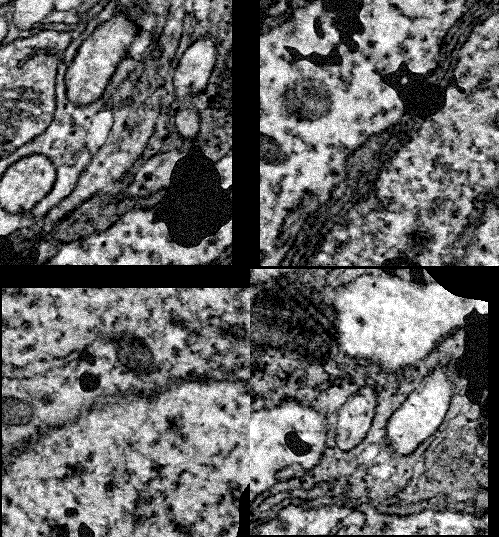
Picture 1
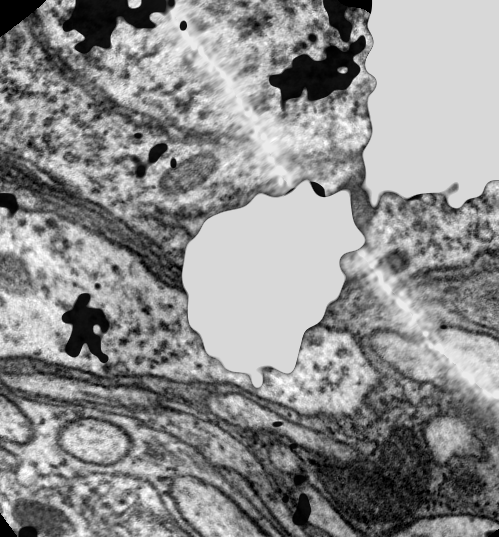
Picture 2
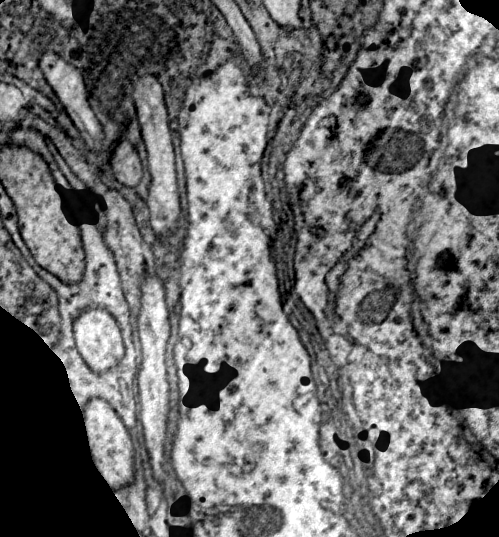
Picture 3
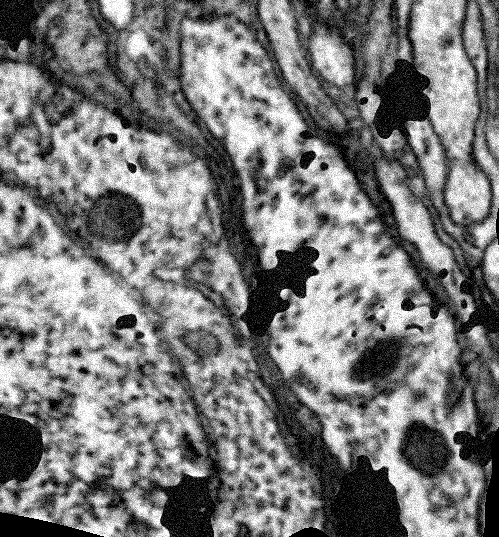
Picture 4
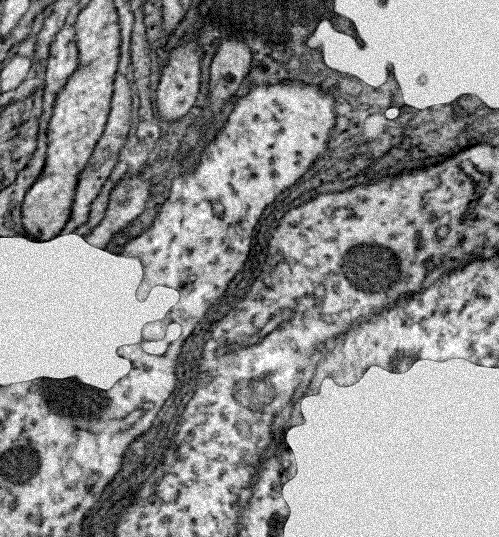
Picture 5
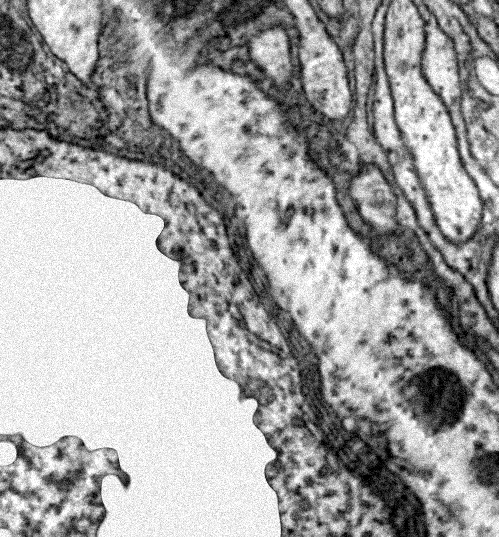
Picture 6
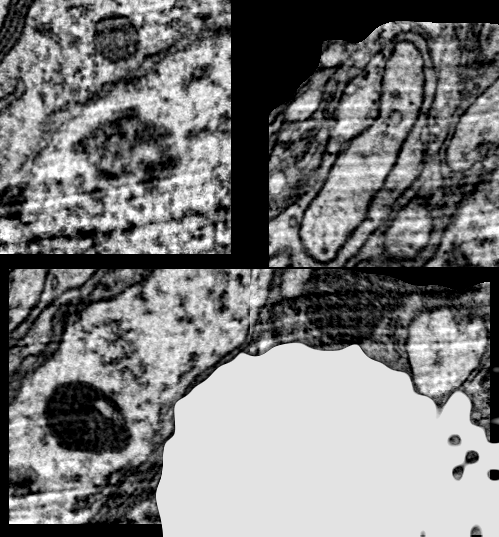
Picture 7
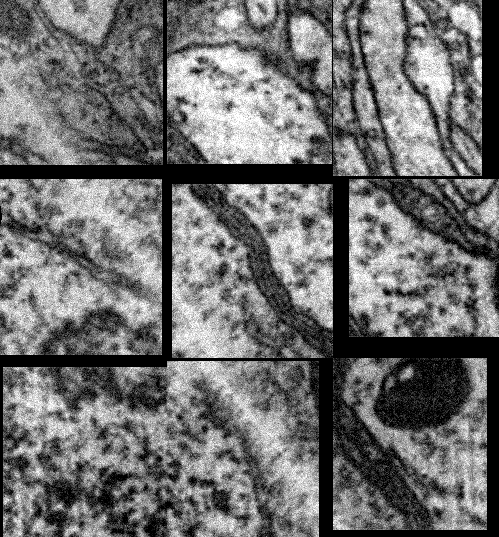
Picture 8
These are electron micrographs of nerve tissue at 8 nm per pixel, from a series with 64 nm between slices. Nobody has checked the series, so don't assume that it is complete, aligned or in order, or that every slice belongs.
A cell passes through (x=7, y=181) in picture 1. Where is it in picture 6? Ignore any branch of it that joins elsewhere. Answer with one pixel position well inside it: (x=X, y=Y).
(x=426, y=129)

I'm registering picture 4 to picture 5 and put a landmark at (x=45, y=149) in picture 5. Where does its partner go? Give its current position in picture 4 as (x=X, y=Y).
(x=476, y=129)

